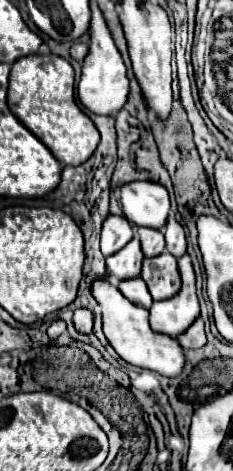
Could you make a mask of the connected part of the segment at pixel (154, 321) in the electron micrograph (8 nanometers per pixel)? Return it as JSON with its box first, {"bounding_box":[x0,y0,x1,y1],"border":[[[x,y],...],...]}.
{"bounding_box":[150,255,200,337],"border":[[[188,255],[178,259],[178,269],[182,275],[182,289],[178,295],[154,301],[150,307],[150,325],[158,333],[166,333],[170,337],[178,337],[180,333],[194,323],[194,319],[200,315],[200,305],[196,297],[196,279],[192,261]]]}

